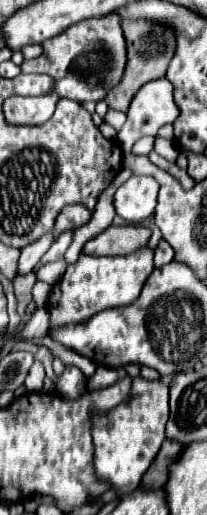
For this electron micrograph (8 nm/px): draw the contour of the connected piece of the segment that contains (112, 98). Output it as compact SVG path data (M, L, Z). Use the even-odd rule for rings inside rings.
M138 20L138 22L122 22L124 28L124 36L128 42L128 66L124 72L124 78L120 82L120 86L116 86L112 92L108 92L108 106L112 110L120 110L120 112L128 112L128 104L132 102L132 96L150 80L162 78L166 74L168 62L174 54L174 46L176 46L176 38L174 32L170 28L162 28L158 24L150 24L146 20Z

